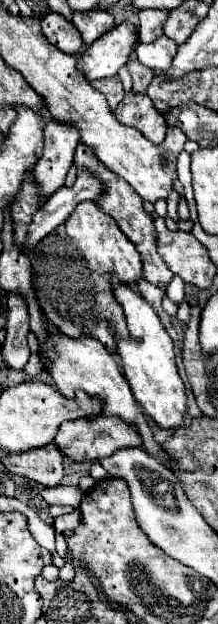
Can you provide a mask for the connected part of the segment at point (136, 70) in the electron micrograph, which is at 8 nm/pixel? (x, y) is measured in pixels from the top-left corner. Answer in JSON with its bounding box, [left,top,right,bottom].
[125,59,153,93]

